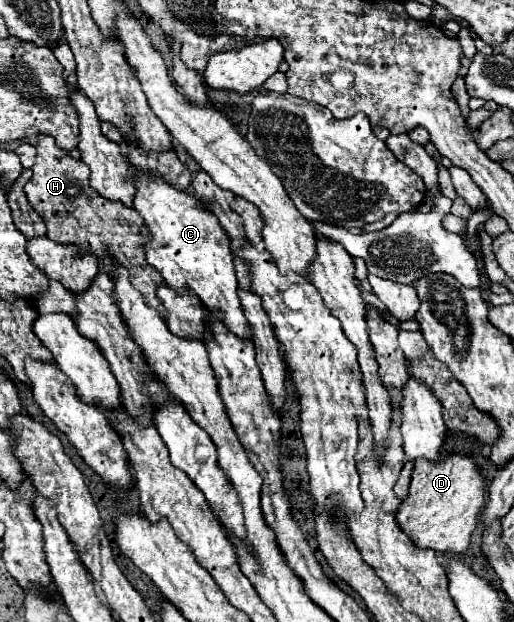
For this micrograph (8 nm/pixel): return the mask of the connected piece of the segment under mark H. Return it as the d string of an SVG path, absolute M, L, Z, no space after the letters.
M38 135L36 139L36 161L32 167L34 175L26 183L24 191L30 205L44 219L48 237L56 243L74 243L82 251L98 255L98 259L102 259L108 249L114 261L130 271L130 281L144 295L146 303L154 309L160 309L156 287L162 283L162 275L158 275L158 271L154 271L146 263L142 251L146 229L140 215L130 207L126 209L120 201L106 201L102 195L98 195L90 187L90 171L86 169L86 165L80 159L74 159L66 151L58 149L54 137Z

